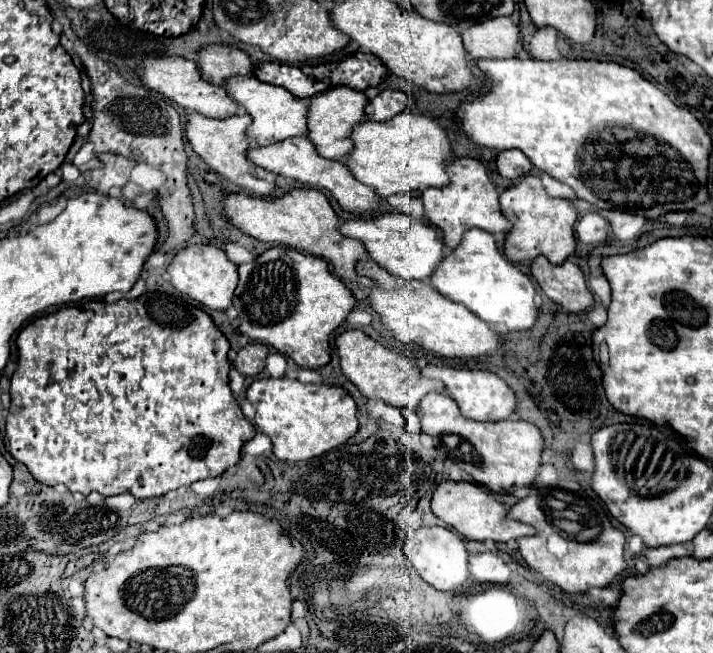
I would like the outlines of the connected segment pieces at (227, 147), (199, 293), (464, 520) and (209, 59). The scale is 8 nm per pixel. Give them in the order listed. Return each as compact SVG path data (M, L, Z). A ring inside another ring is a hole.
M191 114L189 122L187 122L187 138L191 148L223 178L231 180L233 184L251 190L257 196L269 196L275 192L277 182L275 182L275 174L267 172L259 166L255 166L249 158L247 152L251 148L249 136L247 136L247 128L251 126L251 116L249 114L239 114L239 116L231 116L231 118L207 118L201 114Z
M195 244L189 246L181 252L175 254L175 258L171 260L171 264L167 266L167 272L171 276L171 284L187 294L189 298L201 302L213 310L227 310L233 304L233 292L237 288L239 282L239 274L237 274L237 264L233 264L227 254L211 244Z
M443 480L433 494L431 508L433 508L437 518L441 518L445 524L453 526L455 532L459 532L463 538L469 538L469 540L513 542L513 540L519 540L521 536L537 534L537 530L533 526L511 520L507 516L507 508L499 500L495 500L491 494L487 494L475 482L467 482L467 480L461 480L461 482Z
M205 46L199 52L199 66L203 78L213 86L225 86L235 76L255 76L255 64L249 54L239 48L227 46Z

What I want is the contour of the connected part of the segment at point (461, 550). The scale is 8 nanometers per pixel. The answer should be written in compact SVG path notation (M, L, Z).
M441 526L421 528L421 530L413 532L411 536L407 536L403 550L405 550L405 556L409 558L409 562L415 566L417 574L437 590L443 590L443 592L459 590L469 582L469 568L467 568L469 554L467 554L465 542L447 528L441 528Z

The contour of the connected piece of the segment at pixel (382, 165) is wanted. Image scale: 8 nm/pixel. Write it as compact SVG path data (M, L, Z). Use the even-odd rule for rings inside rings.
M401 112L399 116L385 122L361 122L353 130L355 150L347 158L347 168L359 182L375 188L381 198L391 194L423 192L427 188L443 188L449 184L447 164L455 160L453 144L447 132L435 118Z

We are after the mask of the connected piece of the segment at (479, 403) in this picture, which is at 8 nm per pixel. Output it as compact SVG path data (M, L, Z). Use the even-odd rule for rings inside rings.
M427 366L421 370L425 378L441 380L449 392L449 396L459 404L463 416L479 422L499 422L507 420L515 414L517 408L517 396L513 390L495 374L485 372L485 370L457 370L457 368L447 368L447 366Z

